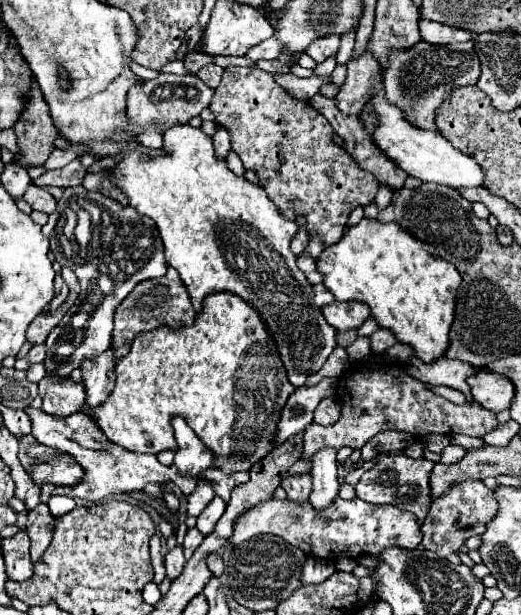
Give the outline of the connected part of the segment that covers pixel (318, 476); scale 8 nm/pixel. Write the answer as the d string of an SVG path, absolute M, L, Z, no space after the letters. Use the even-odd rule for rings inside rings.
M324 448L314 454L314 466L312 466L312 494L310 494L310 504L316 510L328 508L330 500L338 496L340 484L338 484L338 474L336 474L336 450L334 448Z

